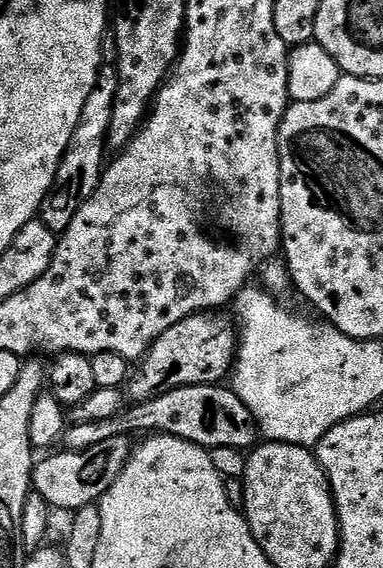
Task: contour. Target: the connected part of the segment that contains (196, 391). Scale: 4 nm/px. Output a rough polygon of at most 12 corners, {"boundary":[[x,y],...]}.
{"boundary":[[220,383],[177,387],[113,419],[68,424],[62,448],[158,431],[250,450],[250,404]]}

